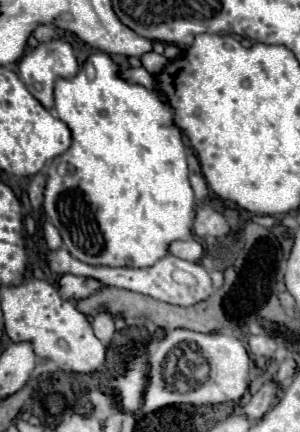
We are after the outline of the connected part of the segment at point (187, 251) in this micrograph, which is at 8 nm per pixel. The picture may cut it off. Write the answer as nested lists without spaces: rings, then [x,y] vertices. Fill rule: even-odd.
[[[194,238],[176,240],[168,246],[168,252],[176,258],[182,258],[182,260],[188,260],[188,262],[198,262],[200,256],[202,256],[202,246]]]

